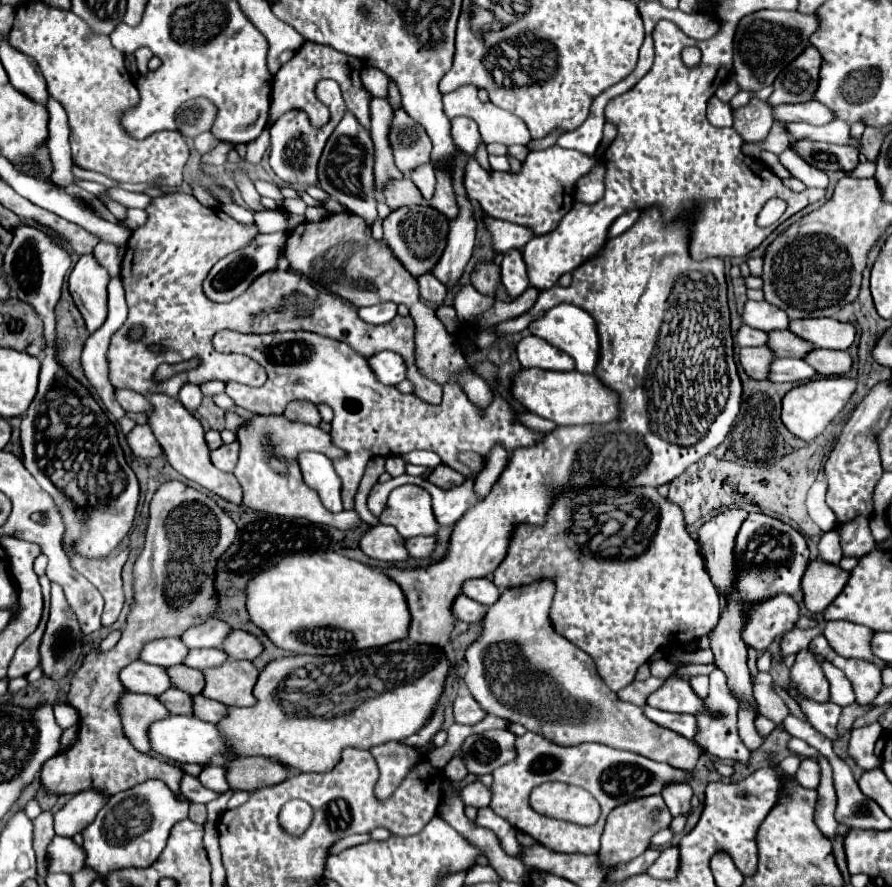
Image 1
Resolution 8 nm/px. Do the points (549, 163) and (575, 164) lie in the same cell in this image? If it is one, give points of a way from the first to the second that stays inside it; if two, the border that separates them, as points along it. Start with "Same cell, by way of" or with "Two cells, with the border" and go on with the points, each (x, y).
Same cell, by way of (563, 175)

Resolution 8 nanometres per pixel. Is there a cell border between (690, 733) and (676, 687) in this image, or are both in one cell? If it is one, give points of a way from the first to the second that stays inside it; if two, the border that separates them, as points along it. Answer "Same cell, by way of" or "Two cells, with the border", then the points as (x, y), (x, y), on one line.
Two cells, with the border (647, 704), (650, 707), (653, 707), (654, 709), (660, 709), (660, 711), (667, 711), (670, 713), (679, 714), (692, 714), (697, 716)

